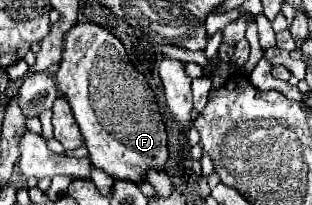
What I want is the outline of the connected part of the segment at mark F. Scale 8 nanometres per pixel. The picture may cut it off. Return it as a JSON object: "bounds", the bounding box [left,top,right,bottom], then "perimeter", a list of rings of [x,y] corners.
{"bounds":[56,23,168,183],"perimeter":[[[76,23],[74,29],[68,31],[68,37],[64,37],[64,57],[56,73],[56,85],[74,111],[84,143],[88,147],[92,167],[102,169],[112,179],[122,179],[130,183],[144,181],[148,171],[152,169],[164,171],[168,161],[168,141],[154,93],[145,77],[132,67],[130,59],[126,57],[124,45],[110,31],[94,23]]]}

